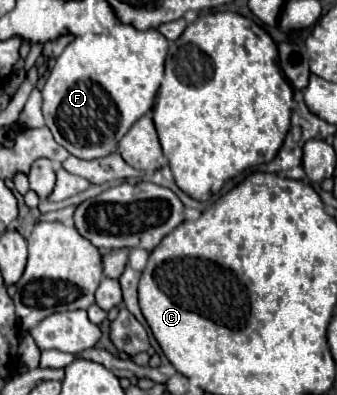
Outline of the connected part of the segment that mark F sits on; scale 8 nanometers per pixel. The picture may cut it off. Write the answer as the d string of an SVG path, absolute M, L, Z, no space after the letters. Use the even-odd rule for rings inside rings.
M116 24L104 34L82 34L66 46L66 50L56 58L56 64L42 88L42 114L46 126L54 134L54 140L64 146L72 156L82 160L104 158L112 154L120 138L130 130L130 126L148 114L154 106L158 88L164 78L164 62L168 54L168 40L158 34L158 30L136 30L134 26Z

